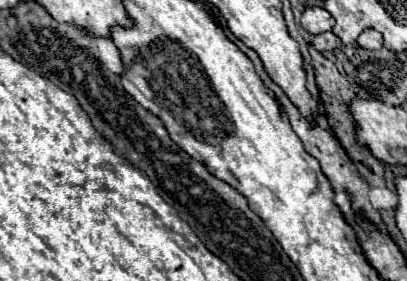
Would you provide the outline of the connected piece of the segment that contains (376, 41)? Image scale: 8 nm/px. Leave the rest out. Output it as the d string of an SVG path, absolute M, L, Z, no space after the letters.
M366 29L358 37L358 45L364 49L380 49L382 47L382 33L374 29Z

